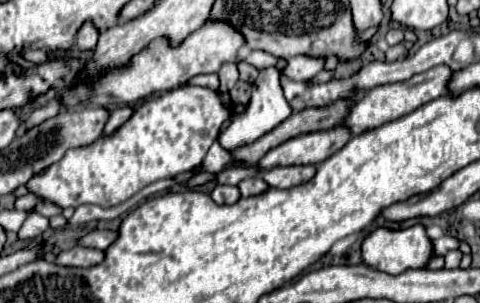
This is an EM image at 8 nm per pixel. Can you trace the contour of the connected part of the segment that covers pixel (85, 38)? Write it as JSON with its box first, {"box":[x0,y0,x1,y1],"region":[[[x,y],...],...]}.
{"box":[76,24,98,52],"region":[[[84,24],[80,30],[78,30],[78,36],[76,36],[76,46],[80,52],[88,52],[96,46],[98,42],[98,30],[92,26],[92,24]]]}

